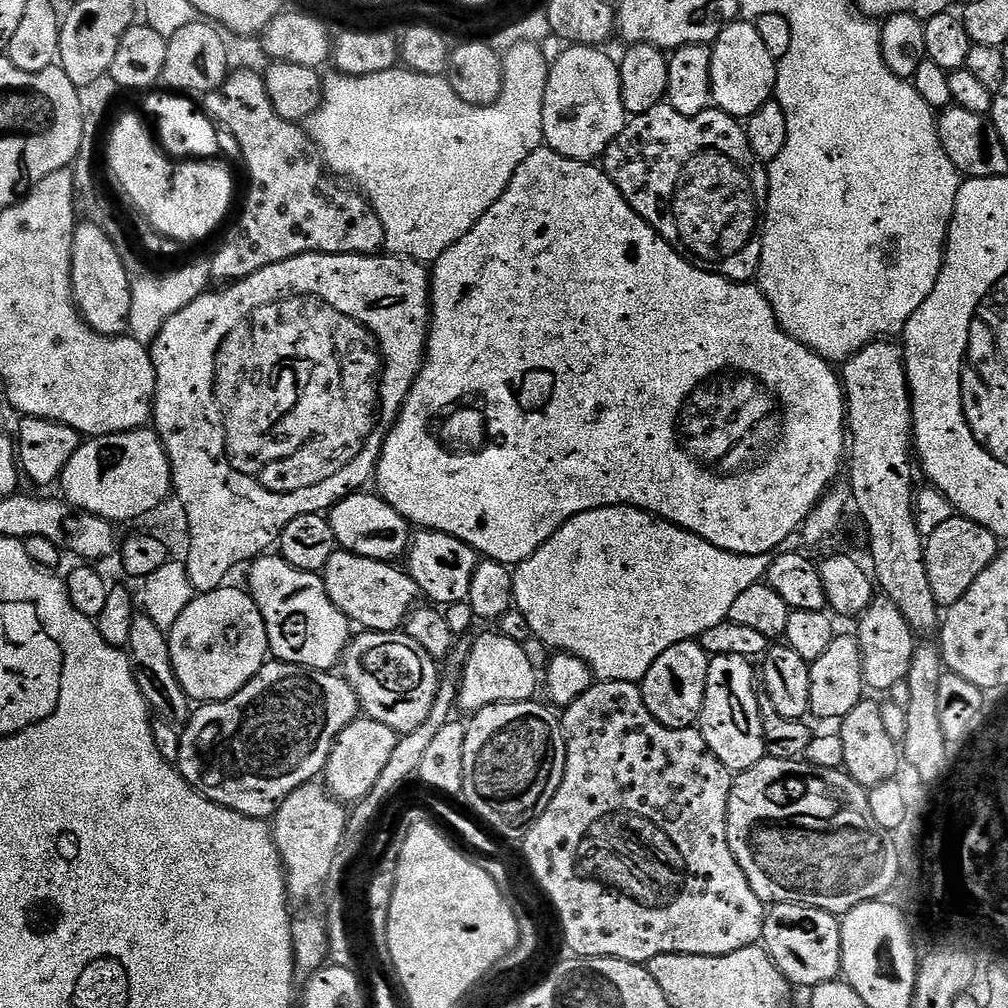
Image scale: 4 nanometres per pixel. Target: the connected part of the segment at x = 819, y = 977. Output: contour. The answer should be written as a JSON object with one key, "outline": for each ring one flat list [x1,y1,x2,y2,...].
{"outline":[[773,904,764,917,762,947,788,979,789,985,811,990,841,975,842,934,840,920,826,910,805,904]]}

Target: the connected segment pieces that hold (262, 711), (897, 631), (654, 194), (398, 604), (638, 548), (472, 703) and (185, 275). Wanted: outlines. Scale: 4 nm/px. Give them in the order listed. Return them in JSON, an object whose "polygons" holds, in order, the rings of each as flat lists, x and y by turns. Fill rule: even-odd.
{"polygons":[[[273,659,238,694,199,705,180,732,178,771,208,800,255,820,275,817,281,802,298,786,313,783,325,771,337,738,361,715,360,699,343,675,316,672]],[[880,594,872,605,858,617,858,639,862,650,864,682,869,689,888,694,896,683,907,680,910,662,914,658,918,640,911,626,902,618,902,610,894,606,889,596]],[[668,103,659,104,658,106,654,106,654,110,646,110,646,114,631,117,625,123,622,134,618,134,618,138,614,138,614,142,610,142,610,146,604,151,602,167,604,173,614,182,614,186,618,186,622,198,626,198,628,205,675,252,682,254,696,268,701,268,707,272,717,272,720,276,725,276,727,280,738,280,741,282,751,281,759,273,760,255,762,254,762,234,764,232,766,209,768,207,768,169,765,161,757,160,754,150,750,150,750,142,748,141,748,133,745,125,737,117,728,116,715,106,708,107,702,114,683,116,682,114,678,114,678,110,671,108]],[[338,550,326,562,324,585,326,594,330,594,330,602,346,614,353,625,370,632,399,632,405,627,406,621,417,607,422,593,403,567,387,560,362,558,353,552]],[[621,506,618,508,595,508,589,512,578,514,570,518,561,526,552,537,548,539,541,548,530,558,526,558,521,564,515,565,512,581,514,582,514,594,512,595,514,607,530,622,530,630,535,639,543,642,549,650,555,650,560,654,576,656,582,662,588,664,593,677,597,681,613,680,614,682,630,682,639,685,644,675,670,650,670,646,678,646,678,642,696,640,706,630,725,623,730,614,730,606,750,586,761,583,768,575,768,568,772,564,772,556,751,556,750,554,734,554,730,550,722,550,702,538,698,534,688,532,685,528,661,520,660,517,652,515,651,512,643,512,641,508,629,508]],[[496,630,484,633,481,631,474,642,469,661,465,664,464,676,461,678,458,701,459,711,475,714,481,712,486,706,521,704,523,700,532,700,535,697,536,680,538,680,538,673,534,670,534,666,530,666,523,644,500,635,499,631]],[[207,259,200,260,197,264,188,264,177,272,168,272,165,276,137,275,132,282,127,335,133,336,139,344,151,345,162,330,162,326,166,326,166,322,174,318,178,310,190,306,190,302,194,302,209,291,212,283,212,266]]]}

